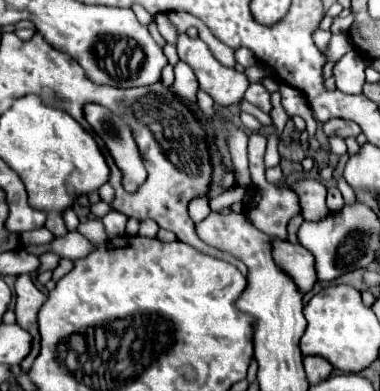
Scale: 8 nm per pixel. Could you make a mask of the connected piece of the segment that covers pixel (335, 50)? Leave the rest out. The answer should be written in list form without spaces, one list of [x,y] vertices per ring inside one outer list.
[[[338,33],[338,35],[332,35],[332,39],[330,39],[330,43],[328,43],[328,49],[326,49],[326,61],[332,61],[332,63],[336,63],[342,55],[346,55],[348,51],[352,49],[352,43],[350,43],[350,39],[348,39],[348,35],[346,33]]]

